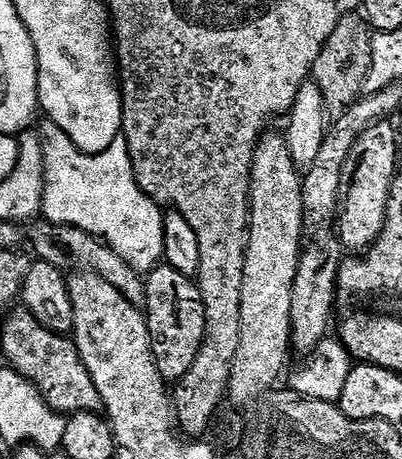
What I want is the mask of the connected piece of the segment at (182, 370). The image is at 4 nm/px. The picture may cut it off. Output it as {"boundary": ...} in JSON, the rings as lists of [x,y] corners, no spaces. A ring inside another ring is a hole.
{"boundary":[[[157,266],[147,273],[144,284],[144,304],[148,333],[152,339],[152,353],[165,382],[179,382],[194,366],[202,338],[206,334],[206,306],[202,302],[199,283],[191,276],[178,274],[178,270]]]}

